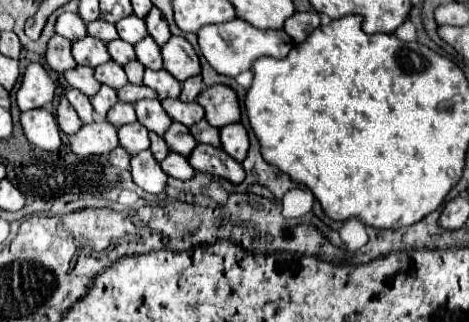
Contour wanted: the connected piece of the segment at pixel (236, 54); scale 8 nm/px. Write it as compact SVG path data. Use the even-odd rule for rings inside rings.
M235 18L231 22L223 22L223 24L203 26L197 32L197 40L199 40L199 50L205 56L205 60L209 62L209 66L217 74L223 74L223 76L229 76L229 78L235 78L237 74L249 70L253 60L257 60L261 56L285 58L287 52L291 50L291 38L287 38L283 32L257 30L257 28L249 26L247 22L243 22L239 18Z

